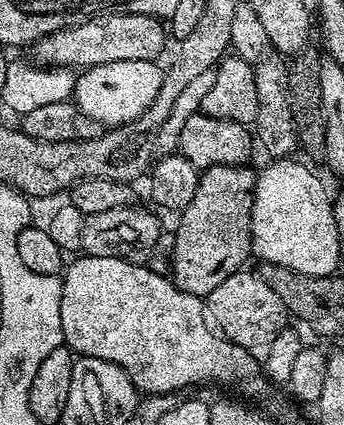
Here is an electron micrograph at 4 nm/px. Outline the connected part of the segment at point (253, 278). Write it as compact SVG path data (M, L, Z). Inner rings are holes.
M248 270L235 271L207 295L206 315L211 326L229 343L260 353L289 326L290 316L286 305L282 305L282 297L278 297L255 270Z

